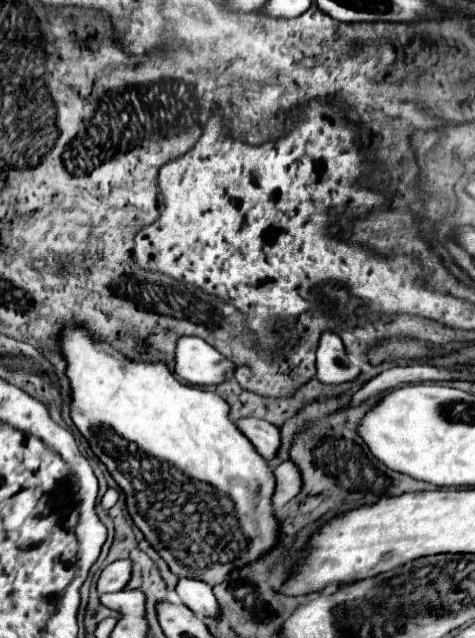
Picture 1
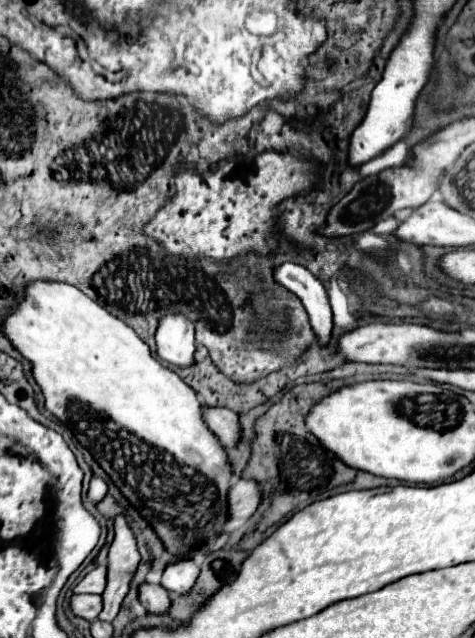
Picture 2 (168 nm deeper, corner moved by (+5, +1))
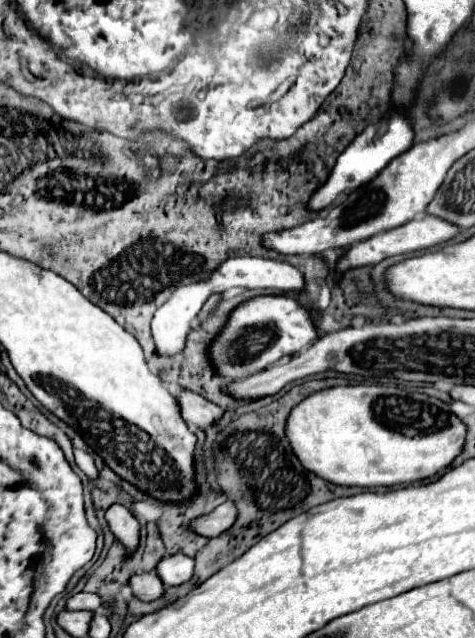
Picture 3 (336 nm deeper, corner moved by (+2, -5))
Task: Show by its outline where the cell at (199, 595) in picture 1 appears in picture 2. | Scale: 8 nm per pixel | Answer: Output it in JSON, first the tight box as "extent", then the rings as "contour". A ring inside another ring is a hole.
{"extent":[162,559,200,595],"contour":[[[182,559],[176,563],[170,563],[162,577],[162,587],[168,589],[172,595],[184,595],[190,593],[198,579],[200,567],[192,559]]]}

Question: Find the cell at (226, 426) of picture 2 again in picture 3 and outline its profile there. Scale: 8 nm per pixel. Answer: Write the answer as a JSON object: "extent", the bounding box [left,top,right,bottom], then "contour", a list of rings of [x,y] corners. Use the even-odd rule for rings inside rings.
{"extent":[175,389,223,429],"contour":[[[175,389],[175,397],[181,409],[181,417],[185,419],[185,423],[195,425],[199,429],[209,427],[213,421],[217,421],[223,415],[223,409],[217,407],[215,403],[207,401],[205,397],[193,393],[193,391],[185,391],[185,389]]]}

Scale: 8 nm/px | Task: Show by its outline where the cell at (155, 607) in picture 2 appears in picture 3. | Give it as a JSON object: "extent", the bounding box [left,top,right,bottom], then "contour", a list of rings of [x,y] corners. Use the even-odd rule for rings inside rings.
{"extent":[129,573,163,601],"contour":[[[137,573],[129,579],[133,595],[141,601],[155,601],[163,595],[163,583],[155,573]]]}

